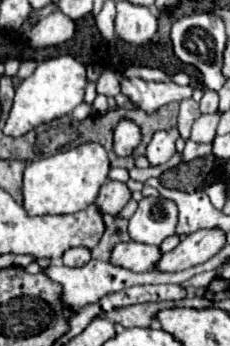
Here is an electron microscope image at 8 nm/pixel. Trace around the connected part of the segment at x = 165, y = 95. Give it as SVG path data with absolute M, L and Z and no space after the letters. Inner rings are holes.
M126 78L121 82L121 93L140 104L145 112L158 110L168 102L182 102L194 92L192 86L176 86L174 82L146 82L140 78Z

